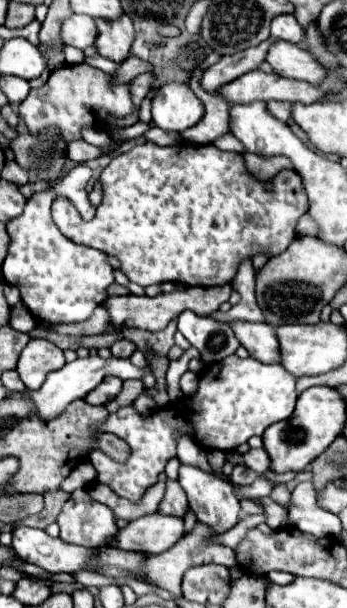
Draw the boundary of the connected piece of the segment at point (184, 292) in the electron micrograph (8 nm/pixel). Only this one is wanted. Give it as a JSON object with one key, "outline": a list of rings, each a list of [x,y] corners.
{"outline":[[[225,284],[225,286],[213,286],[213,288],[179,288],[171,294],[157,294],[155,298],[127,294],[127,296],[107,298],[103,302],[103,308],[111,316],[109,320],[111,326],[129,326],[129,328],[139,328],[139,330],[163,330],[173,318],[177,318],[185,310],[193,310],[201,316],[207,316],[219,310],[219,306],[229,300],[231,290],[233,290],[231,284]]]}

